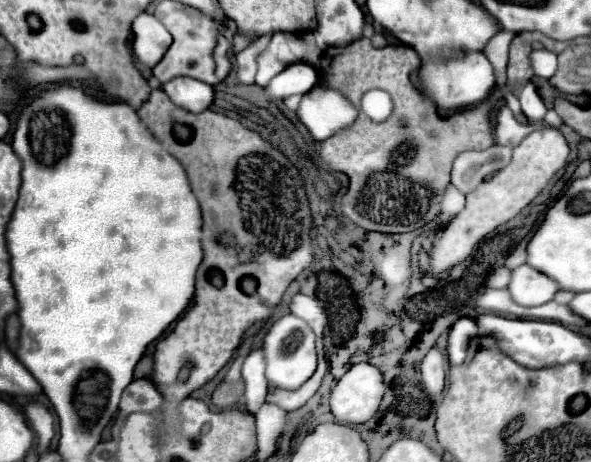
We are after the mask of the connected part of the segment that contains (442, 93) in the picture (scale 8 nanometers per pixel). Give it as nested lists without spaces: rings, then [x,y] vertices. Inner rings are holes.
[[[472,52],[450,62],[424,62],[420,68],[420,78],[424,84],[422,94],[428,100],[432,100],[438,108],[448,110],[460,110],[472,104],[480,104],[490,96],[492,88],[496,86],[492,64],[482,52]]]

